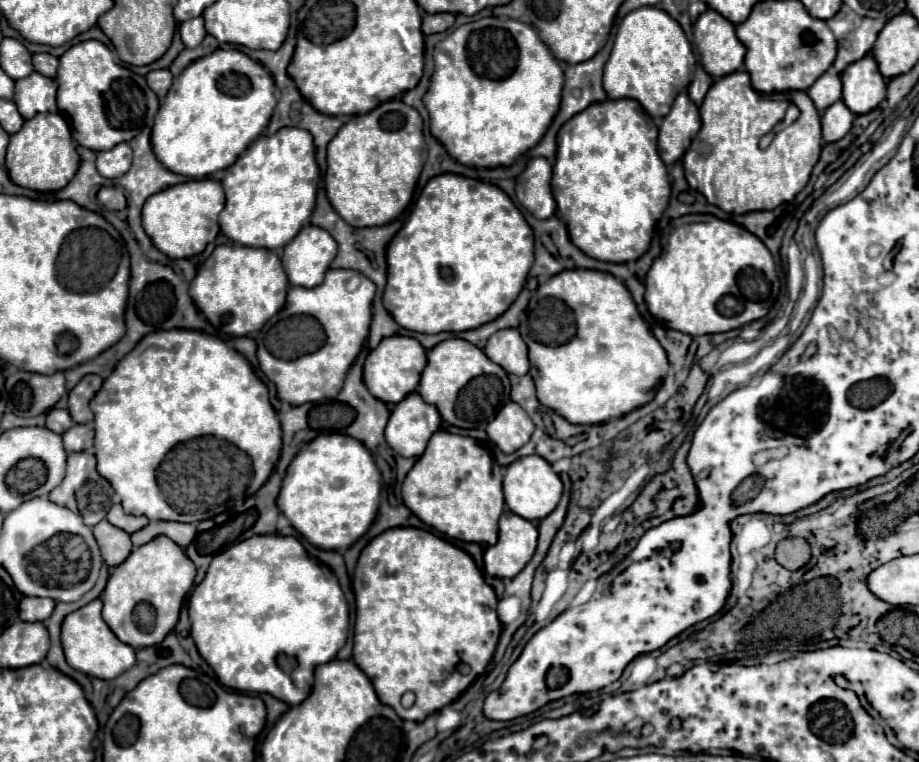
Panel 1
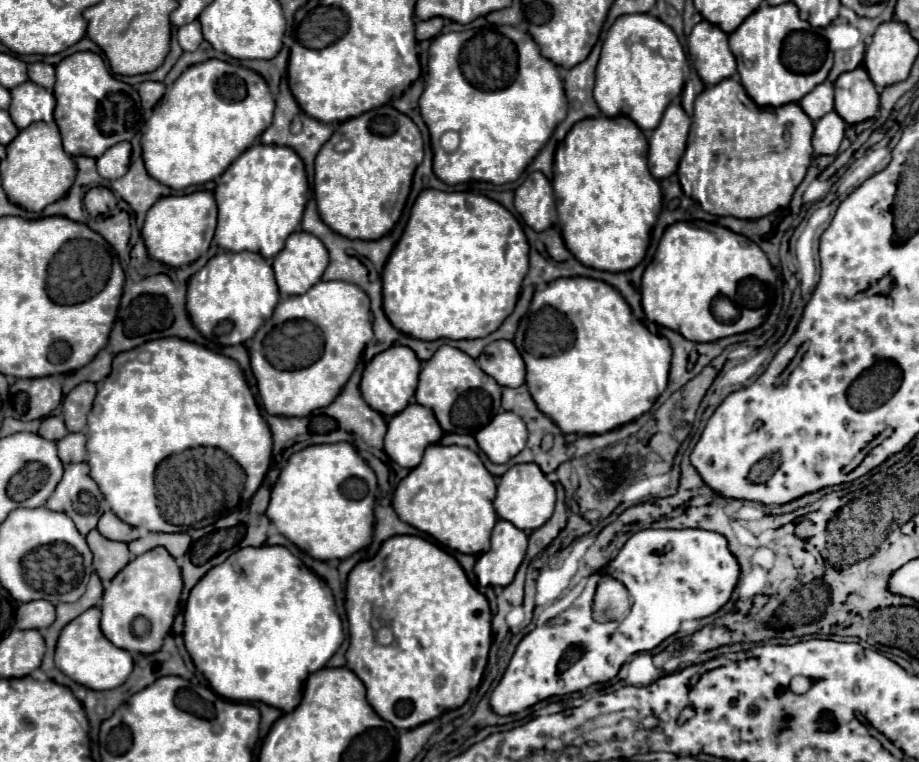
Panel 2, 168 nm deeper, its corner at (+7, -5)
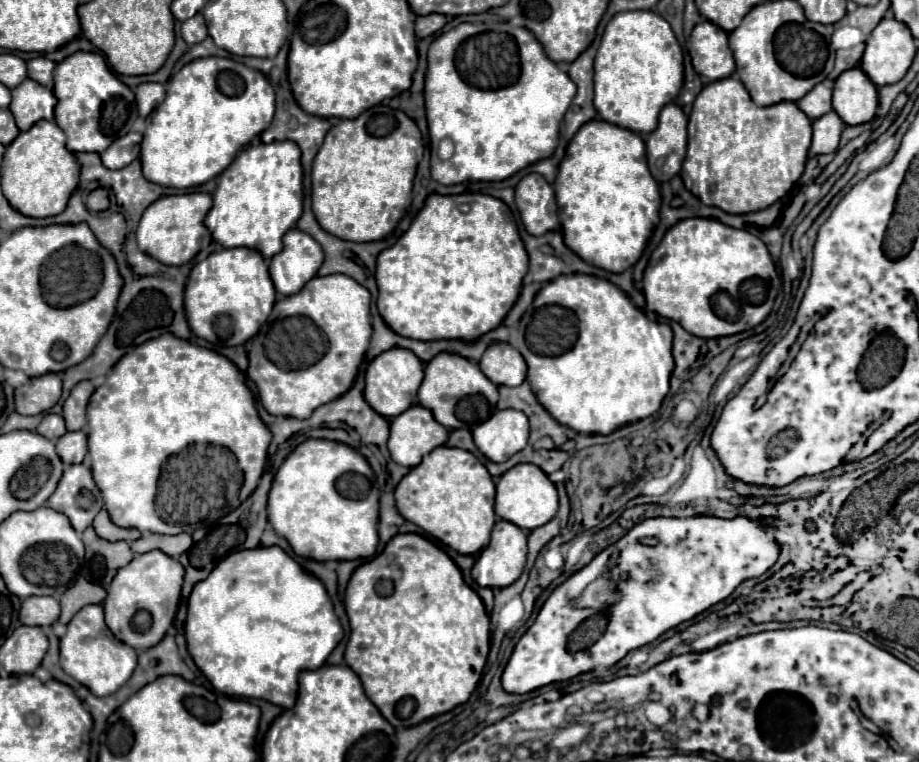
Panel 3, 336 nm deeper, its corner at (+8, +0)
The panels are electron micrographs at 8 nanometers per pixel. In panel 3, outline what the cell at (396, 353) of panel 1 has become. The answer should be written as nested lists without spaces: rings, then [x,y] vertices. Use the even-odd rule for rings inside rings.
[[[393,347],[381,355],[377,355],[367,371],[365,371],[365,399],[367,403],[371,403],[371,407],[375,411],[379,411],[379,415],[391,419],[397,417],[399,413],[403,413],[407,407],[411,407],[413,399],[417,397],[417,389],[423,381],[423,361],[409,349],[401,349],[401,347]]]

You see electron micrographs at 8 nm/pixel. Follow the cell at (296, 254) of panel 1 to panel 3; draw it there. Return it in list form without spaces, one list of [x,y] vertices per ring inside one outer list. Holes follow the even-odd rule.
[[[299,229],[287,231],[287,235],[283,237],[283,251],[277,253],[269,265],[269,275],[275,283],[275,289],[281,295],[293,295],[303,287],[303,283],[307,283],[307,279],[313,279],[317,275],[319,267],[323,265],[323,259],[325,259],[323,249],[315,239],[311,239],[311,235]]]

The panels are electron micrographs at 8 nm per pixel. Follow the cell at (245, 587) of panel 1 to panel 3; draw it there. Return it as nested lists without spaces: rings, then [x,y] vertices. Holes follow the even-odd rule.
[[[281,547],[241,549],[217,563],[207,579],[199,581],[189,597],[185,637],[195,665],[218,693],[229,697],[265,699],[283,709],[297,701],[297,677],[305,669],[325,665],[329,653],[343,639],[343,627],[323,583],[307,573]]]

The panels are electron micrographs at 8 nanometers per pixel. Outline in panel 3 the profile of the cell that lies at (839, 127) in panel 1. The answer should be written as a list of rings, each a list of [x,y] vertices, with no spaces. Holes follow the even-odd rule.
[[[829,111],[827,115],[813,121],[813,143],[809,149],[809,155],[821,155],[821,153],[835,153],[839,145],[839,137],[845,123],[839,119],[835,111]]]

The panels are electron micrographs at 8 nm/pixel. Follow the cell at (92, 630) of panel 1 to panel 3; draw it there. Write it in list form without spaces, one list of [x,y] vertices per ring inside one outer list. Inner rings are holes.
[[[101,605],[83,607],[67,625],[67,633],[61,637],[61,669],[85,685],[93,695],[105,697],[115,693],[127,679],[133,675],[137,667],[137,653],[133,647],[127,647],[123,641],[117,641],[115,635],[107,629],[103,621]]]

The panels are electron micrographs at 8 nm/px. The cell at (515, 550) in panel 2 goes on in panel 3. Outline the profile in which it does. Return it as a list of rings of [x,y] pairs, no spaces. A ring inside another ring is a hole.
[[[499,519],[493,527],[489,545],[481,551],[481,555],[477,555],[471,575],[481,587],[509,587],[521,575],[525,555],[527,555],[527,533],[515,523]]]

